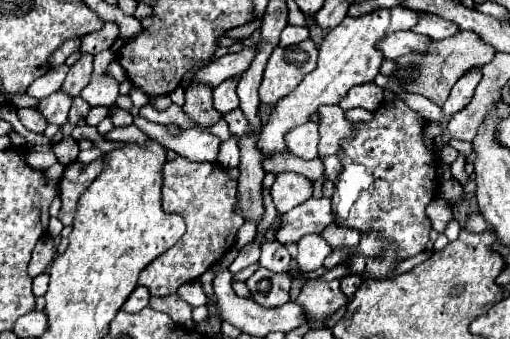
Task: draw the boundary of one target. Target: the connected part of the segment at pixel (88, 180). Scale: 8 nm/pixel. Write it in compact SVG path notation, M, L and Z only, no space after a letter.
M99 157L91 161L89 165L83 165L79 161L71 163L65 167L63 177L59 179L59 197L61 197L61 211L59 211L59 221L63 225L73 223L77 199L85 193L85 189L99 177L99 173L105 167L105 159Z

